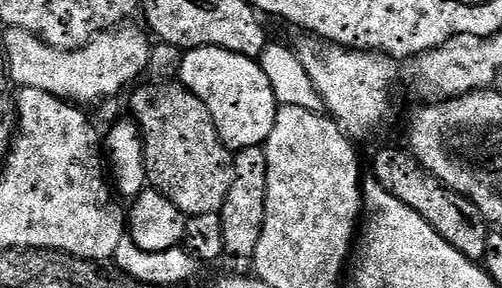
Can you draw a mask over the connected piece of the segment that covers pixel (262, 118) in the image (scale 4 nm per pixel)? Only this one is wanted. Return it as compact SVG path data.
M218 47L187 50L181 56L178 77L181 84L206 103L219 137L230 151L237 153L268 140L279 105L270 79L255 58Z

